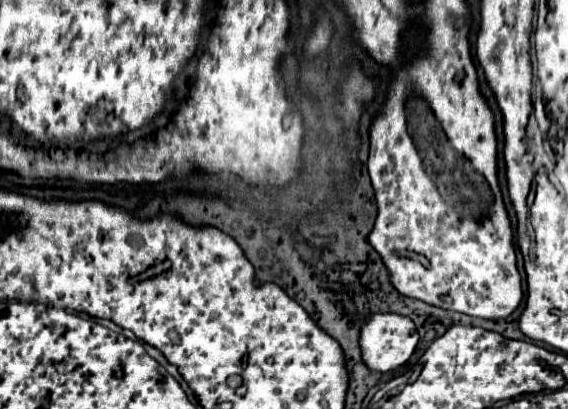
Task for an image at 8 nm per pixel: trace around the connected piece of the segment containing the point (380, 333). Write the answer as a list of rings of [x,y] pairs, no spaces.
[[[374,313],[360,327],[362,361],[370,371],[386,373],[386,371],[398,369],[400,365],[404,365],[412,357],[416,345],[418,345],[418,333],[416,333],[412,319],[398,315],[398,313]]]

